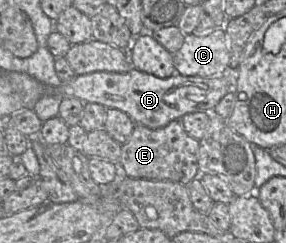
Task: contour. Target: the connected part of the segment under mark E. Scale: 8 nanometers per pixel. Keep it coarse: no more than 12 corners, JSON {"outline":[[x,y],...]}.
{"outline":[[180,120],[136,124],[121,145],[130,178],[187,186],[200,175],[199,141]]}

